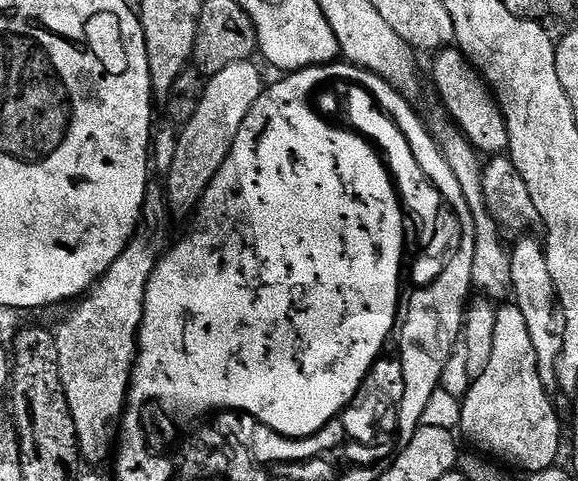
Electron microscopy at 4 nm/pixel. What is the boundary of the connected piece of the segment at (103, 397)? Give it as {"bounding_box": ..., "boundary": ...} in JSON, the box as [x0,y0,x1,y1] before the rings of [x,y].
{"bounding_box":[56,225,166,463],"boundary":[[[142,225],[119,260],[111,264],[111,268],[101,275],[101,281],[92,292],[77,304],[79,306],[73,315],[61,327],[56,327],[61,383],[75,424],[81,457],[86,463],[101,462],[108,454],[110,457],[115,442],[115,423],[120,419],[129,397],[129,381],[133,378],[133,366],[137,363],[137,336],[143,324],[147,284],[166,250],[164,232],[157,226]]]}

